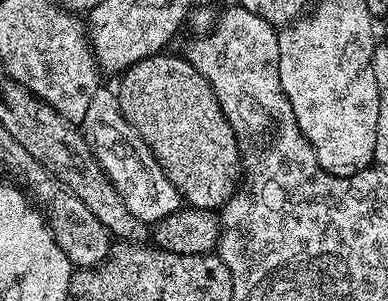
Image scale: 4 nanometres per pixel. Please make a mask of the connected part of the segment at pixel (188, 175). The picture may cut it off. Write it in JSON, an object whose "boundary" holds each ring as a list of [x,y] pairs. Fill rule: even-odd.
{"boundary":[[[169,53],[153,54],[126,67],[120,75],[121,83],[115,86],[117,103],[121,115],[149,145],[149,150],[164,167],[165,175],[171,180],[171,184],[175,184],[182,199],[195,209],[217,212],[242,181],[241,149],[211,84],[207,84],[205,77],[190,64],[188,57],[176,58]]]}

